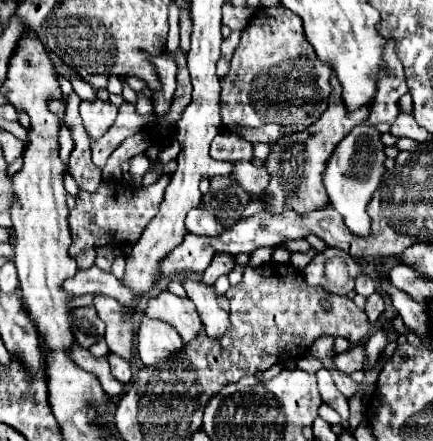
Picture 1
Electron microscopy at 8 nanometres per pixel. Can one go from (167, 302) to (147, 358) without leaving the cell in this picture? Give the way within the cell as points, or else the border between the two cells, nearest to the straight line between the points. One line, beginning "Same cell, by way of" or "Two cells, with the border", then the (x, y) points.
Two cells, with the border (143, 315), (146, 315), (147, 317), (159, 321), (169, 322), (169, 325), (172, 325), (177, 330), (177, 333), (181, 336), (181, 339), (184, 342)

